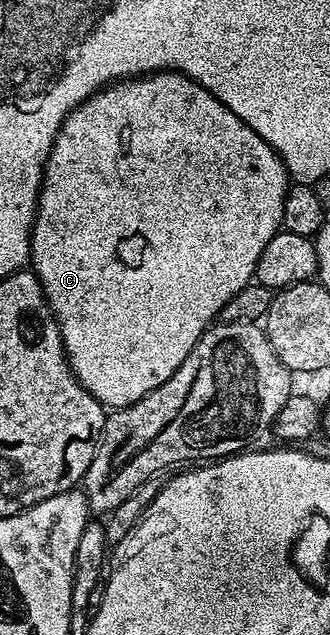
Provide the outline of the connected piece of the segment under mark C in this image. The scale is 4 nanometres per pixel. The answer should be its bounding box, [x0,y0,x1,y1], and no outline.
[29,71,290,407]

